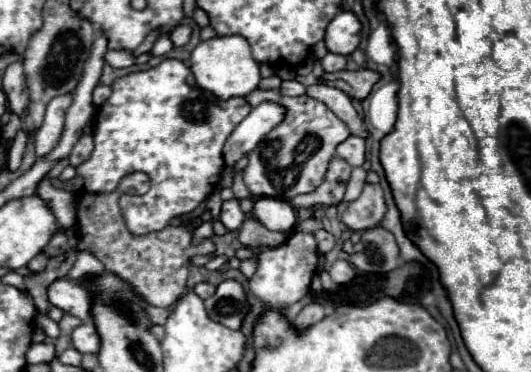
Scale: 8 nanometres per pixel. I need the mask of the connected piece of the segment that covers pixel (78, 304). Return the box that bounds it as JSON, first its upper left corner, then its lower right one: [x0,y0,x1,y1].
[48,279,90,319]

